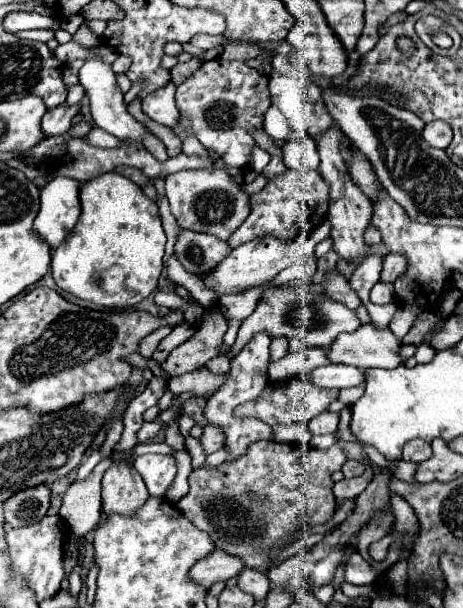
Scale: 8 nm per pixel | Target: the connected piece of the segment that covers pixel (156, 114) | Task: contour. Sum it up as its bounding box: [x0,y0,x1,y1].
[142,82,178,126]

